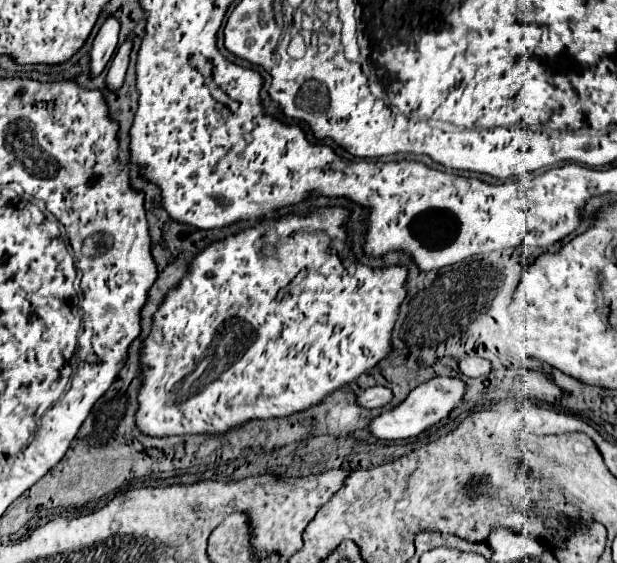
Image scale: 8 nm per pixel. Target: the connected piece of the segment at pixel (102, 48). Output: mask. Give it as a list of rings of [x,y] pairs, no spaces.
[[[108,19],[102,25],[100,33],[96,35],[94,47],[90,51],[90,77],[92,79],[98,77],[108,65],[108,61],[112,59],[118,45],[118,29],[120,29],[120,23],[116,19]]]

